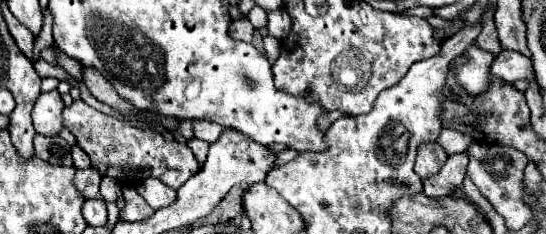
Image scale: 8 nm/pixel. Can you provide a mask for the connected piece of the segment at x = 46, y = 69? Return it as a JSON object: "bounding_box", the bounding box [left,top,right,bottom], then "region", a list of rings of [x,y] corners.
{"bounding_box":[35,60,75,86],"region":[[[37,60],[35,62],[35,70],[37,70],[37,74],[41,76],[41,78],[47,78],[47,76],[55,76],[55,78],[59,78],[59,80],[65,80],[65,82],[69,82],[71,86],[75,86],[75,78],[73,76],[69,76],[61,66],[51,66],[51,64],[47,64],[45,60]]]}

